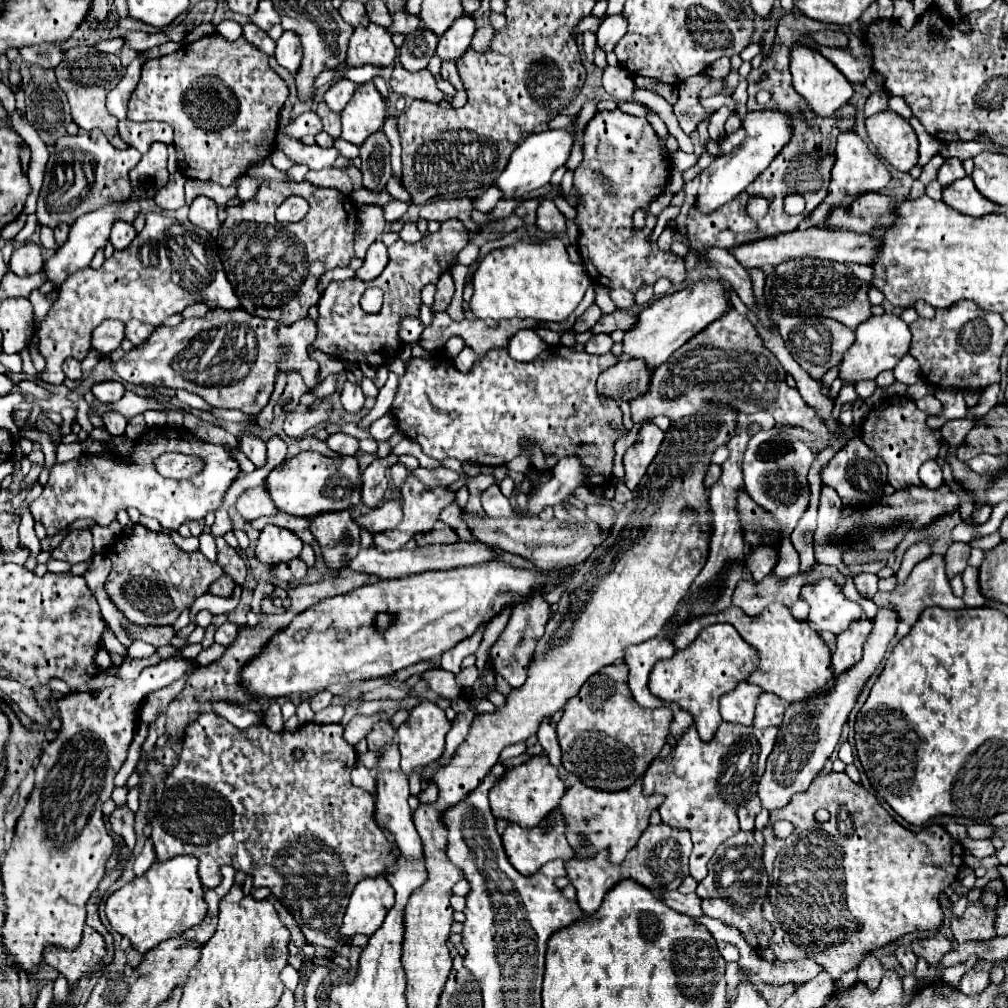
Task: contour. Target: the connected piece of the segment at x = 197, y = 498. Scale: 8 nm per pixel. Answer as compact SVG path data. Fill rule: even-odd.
M158 428L138 438L126 458L82 452L76 460L56 464L42 496L30 504L30 512L36 522L44 524L48 536L68 530L68 526L78 518L92 518L96 524L108 526L116 520L118 510L128 508L136 508L140 514L156 518L164 530L178 530L186 520L200 520L208 512L220 508L222 496L238 472L238 462L222 446L208 444L184 428ZM150 452L154 452L154 458L164 452L202 456L206 460L206 468L190 480L170 480L154 470Z

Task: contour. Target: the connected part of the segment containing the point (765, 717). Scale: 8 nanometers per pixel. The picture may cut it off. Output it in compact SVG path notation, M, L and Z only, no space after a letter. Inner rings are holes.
M764 692L764 694L758 698L758 704L756 704L754 726L756 726L756 728L780 726L782 714L784 714L784 702L778 700L778 696L772 696L770 692Z

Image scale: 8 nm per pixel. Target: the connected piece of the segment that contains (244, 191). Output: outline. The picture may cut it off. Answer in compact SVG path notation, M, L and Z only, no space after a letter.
M243 175L238 179L238 194L237 196L242 202L250 200L256 194L260 184L263 182L262 178L252 178Z

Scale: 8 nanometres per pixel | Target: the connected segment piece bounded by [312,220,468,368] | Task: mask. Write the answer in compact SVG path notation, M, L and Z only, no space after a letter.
M446 220L442 222L440 230L430 234L428 238L422 238L416 244L406 244L402 240L396 240L388 248L388 264L384 272L374 278L374 286L378 286L384 292L384 304L378 314L368 314L360 306L360 294L370 288L366 282L354 282L342 280L342 282L330 282L330 286L324 290L318 310L320 316L316 320L318 326L318 338L314 340L312 348L318 348L334 358L348 360L348 362L368 362L374 368L386 366L402 346L402 340L398 338L398 328L404 316L416 316L420 308L420 290L428 282L438 282L438 276L448 270L450 262L456 258L456 254L468 244L468 232L460 220Z

